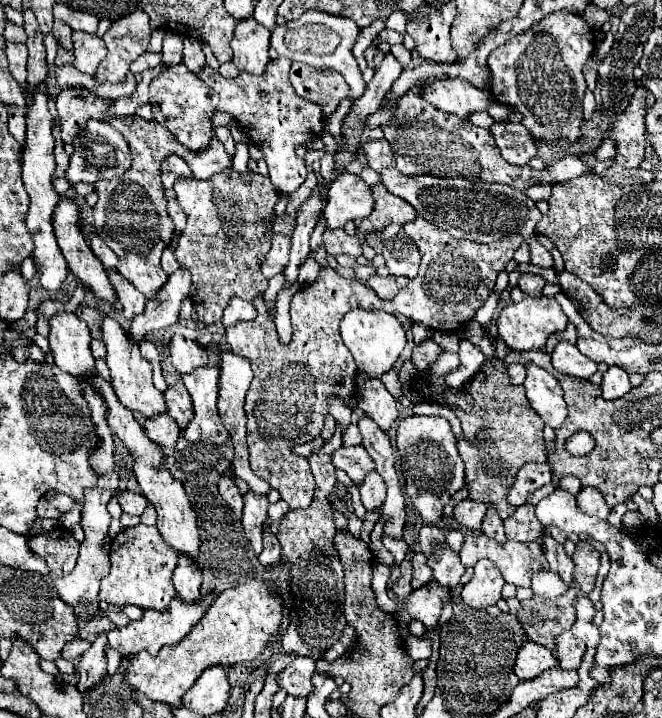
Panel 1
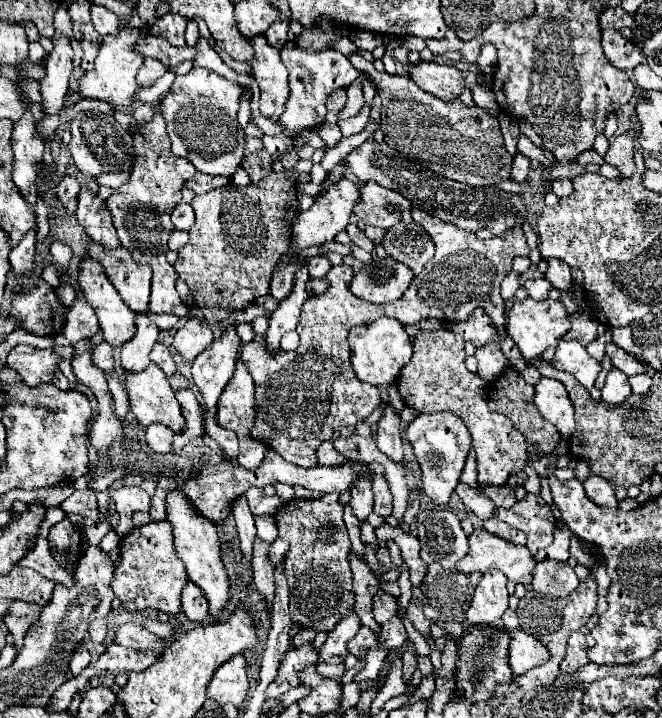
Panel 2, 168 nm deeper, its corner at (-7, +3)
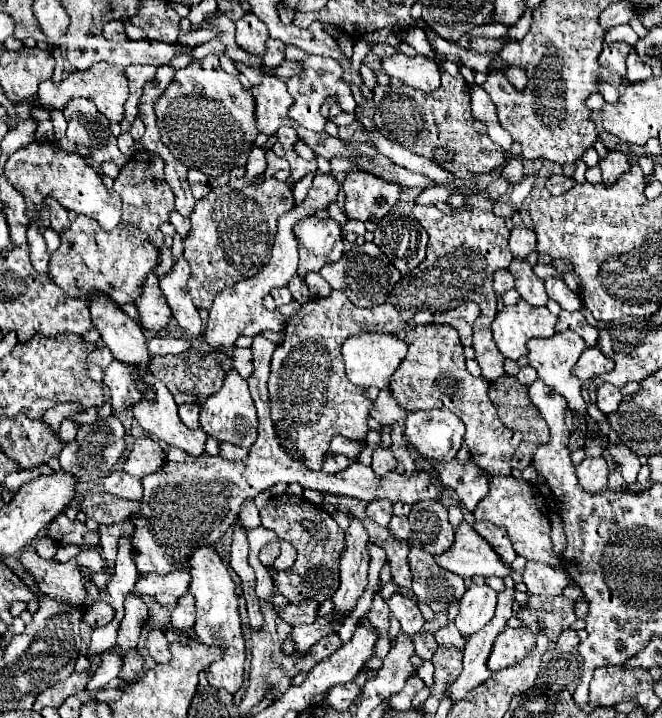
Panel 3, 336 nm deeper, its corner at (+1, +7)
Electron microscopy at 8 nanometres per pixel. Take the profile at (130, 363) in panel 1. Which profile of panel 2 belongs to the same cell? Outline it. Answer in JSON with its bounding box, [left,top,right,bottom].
[125,362,185,434]

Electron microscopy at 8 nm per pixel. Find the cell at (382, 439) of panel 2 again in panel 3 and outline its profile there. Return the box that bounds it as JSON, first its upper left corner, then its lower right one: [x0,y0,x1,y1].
[371,448,395,474]

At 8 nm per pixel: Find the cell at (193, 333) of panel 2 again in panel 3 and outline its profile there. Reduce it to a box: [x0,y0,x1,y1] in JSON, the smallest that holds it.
[159,258,201,338]

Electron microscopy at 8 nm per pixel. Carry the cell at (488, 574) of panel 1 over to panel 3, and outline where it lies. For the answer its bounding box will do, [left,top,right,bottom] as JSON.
[455,584,497,636]

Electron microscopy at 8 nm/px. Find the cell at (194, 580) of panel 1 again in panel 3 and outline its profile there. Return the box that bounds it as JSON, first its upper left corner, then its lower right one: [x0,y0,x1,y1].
[171,592,195,632]

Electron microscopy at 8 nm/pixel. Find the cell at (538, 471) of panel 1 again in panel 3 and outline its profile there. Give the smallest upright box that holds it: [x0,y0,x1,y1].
[391,324,521,476]

